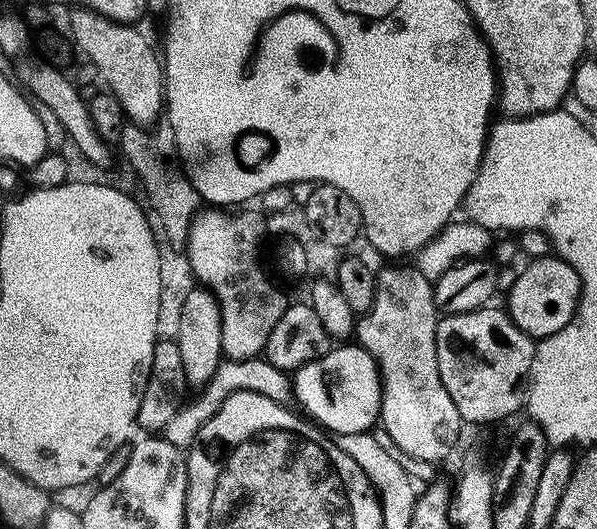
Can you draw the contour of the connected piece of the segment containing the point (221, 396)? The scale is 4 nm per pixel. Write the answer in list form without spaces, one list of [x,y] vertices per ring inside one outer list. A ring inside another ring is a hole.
[[[264,357],[248,359],[242,363],[234,359],[222,361],[219,365],[219,373],[215,373],[215,377],[198,394],[201,395],[198,399],[190,398],[186,402],[185,406],[181,408],[179,417],[175,417],[175,421],[171,421],[171,425],[167,425],[163,438],[171,445],[189,449],[193,442],[197,443],[201,439],[201,431],[204,430],[207,421],[211,421],[211,417],[215,417],[215,413],[219,413],[221,406],[240,391],[259,393],[271,401],[285,405],[290,402],[291,396],[294,394],[294,384],[286,372],[275,369],[275,365],[271,365]]]

